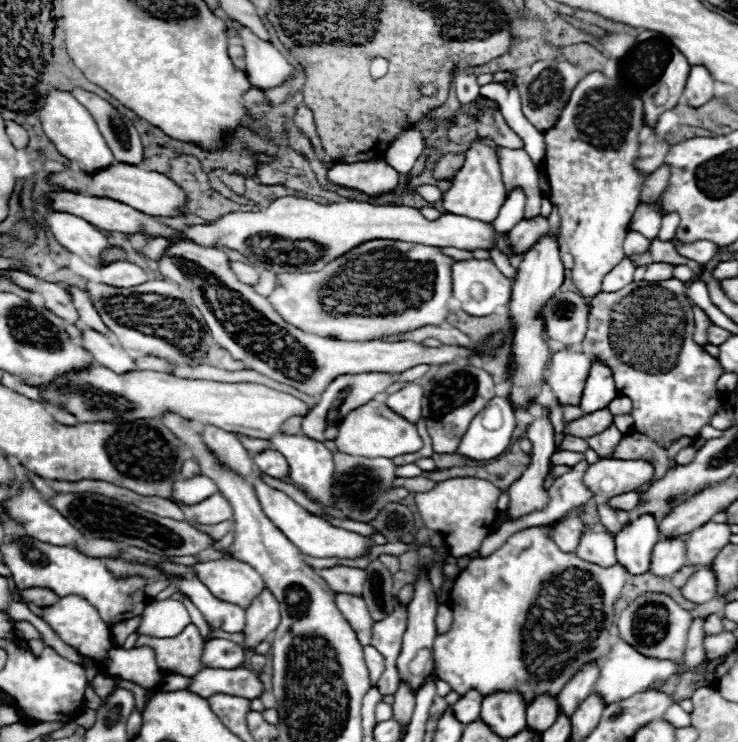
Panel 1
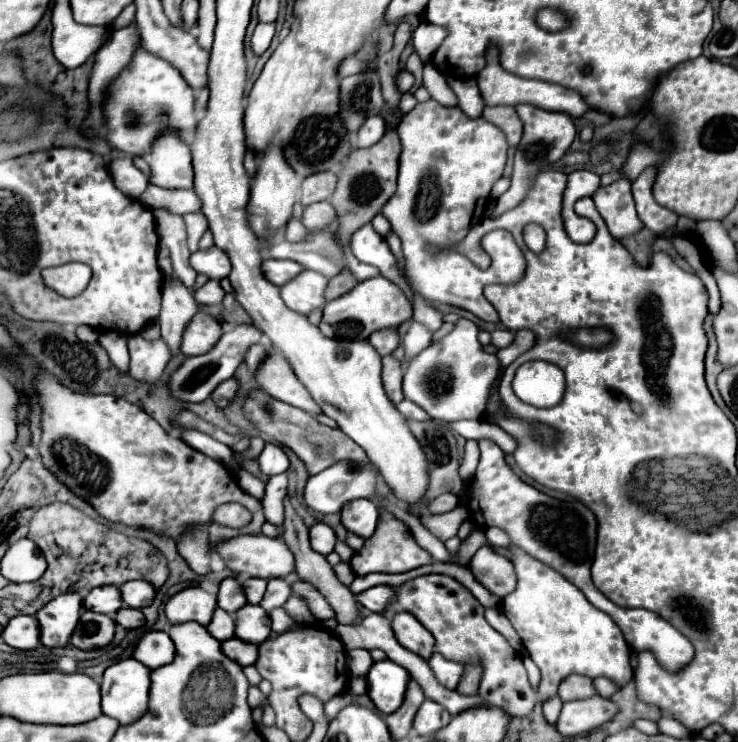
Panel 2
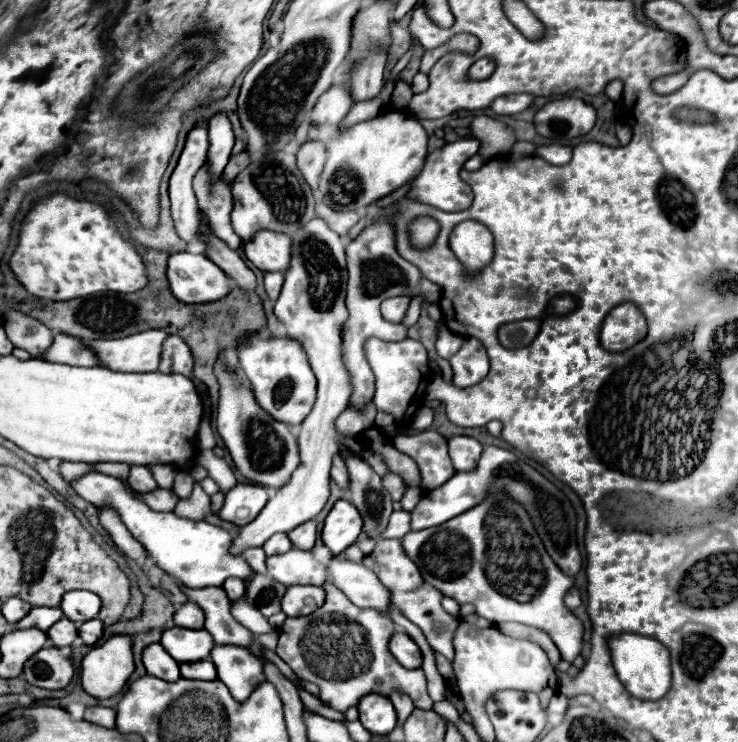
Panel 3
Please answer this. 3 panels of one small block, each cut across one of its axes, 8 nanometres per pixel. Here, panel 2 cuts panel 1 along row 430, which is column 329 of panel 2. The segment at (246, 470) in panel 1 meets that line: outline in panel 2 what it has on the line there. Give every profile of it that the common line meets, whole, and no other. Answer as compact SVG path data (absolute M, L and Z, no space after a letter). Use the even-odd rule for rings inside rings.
M324 200L320 204L310 204L304 208L302 224L310 232L318 232L318 230L330 226L334 220L336 220L336 210L332 208L332 204L328 200Z

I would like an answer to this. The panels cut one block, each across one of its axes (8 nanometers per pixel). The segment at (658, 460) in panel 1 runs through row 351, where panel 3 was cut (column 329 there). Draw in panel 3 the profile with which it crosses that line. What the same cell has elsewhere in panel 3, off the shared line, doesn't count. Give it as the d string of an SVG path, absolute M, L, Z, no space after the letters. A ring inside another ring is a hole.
M326 582L322 588L326 590L326 602L316 612L286 618L280 628L276 654L294 670L300 680L318 684L320 700L340 712L346 712L350 706L358 706L360 698L370 692L388 696L392 690L410 696L416 708L430 710L432 698L426 692L424 672L420 668L402 668L388 650L388 638L394 634L396 624L388 616L354 606L346 594L330 582Z

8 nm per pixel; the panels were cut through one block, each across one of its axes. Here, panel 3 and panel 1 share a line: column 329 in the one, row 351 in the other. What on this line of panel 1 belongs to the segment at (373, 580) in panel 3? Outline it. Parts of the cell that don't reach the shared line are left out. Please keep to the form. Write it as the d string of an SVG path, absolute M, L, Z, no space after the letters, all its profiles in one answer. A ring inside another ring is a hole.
M564 350L552 356L546 384L552 388L560 406L580 406L584 382L590 372L590 358L584 352Z

